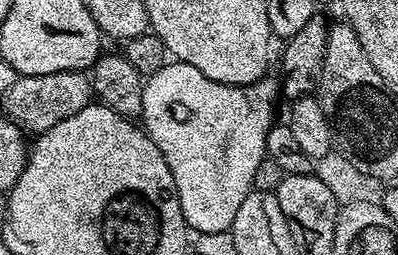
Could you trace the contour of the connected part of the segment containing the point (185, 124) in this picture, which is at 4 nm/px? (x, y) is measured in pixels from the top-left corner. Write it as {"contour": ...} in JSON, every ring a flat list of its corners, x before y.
{"contour":[[168,62,160,72,146,77,143,86,142,127,161,150,173,174,181,214,192,233,230,232,243,200,254,189,253,176,266,157,268,130,275,124,280,83,271,76,249,84,222,84,205,78,197,66]]}

